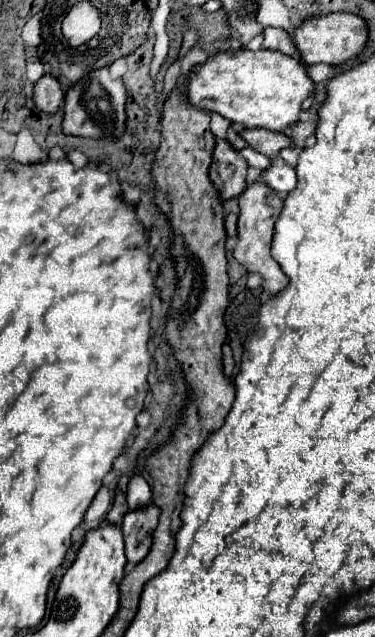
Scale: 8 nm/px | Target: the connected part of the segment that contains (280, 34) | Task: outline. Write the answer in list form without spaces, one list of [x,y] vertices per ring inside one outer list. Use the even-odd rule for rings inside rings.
[[[266,27],[262,31],[262,35],[264,35],[262,49],[280,51],[280,53],[286,53],[286,55],[292,55],[296,51],[292,37],[284,29],[280,29],[280,27]]]

